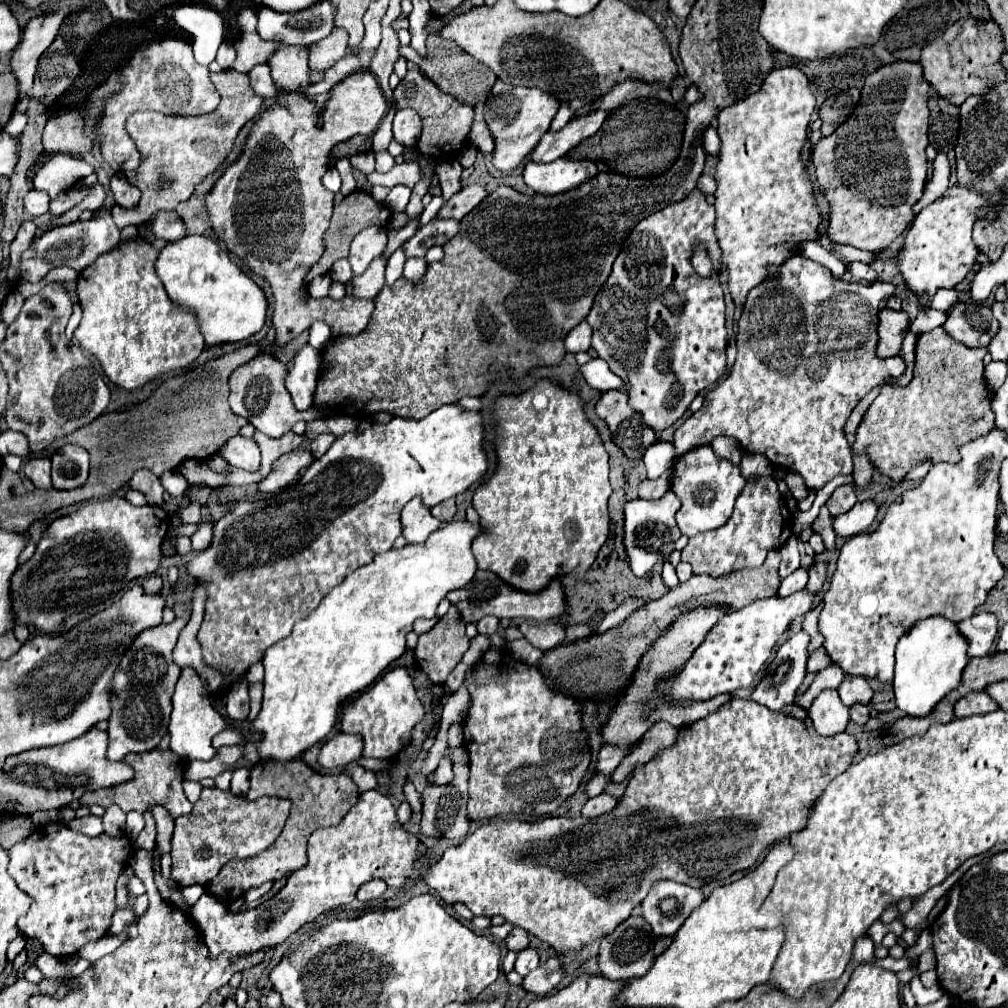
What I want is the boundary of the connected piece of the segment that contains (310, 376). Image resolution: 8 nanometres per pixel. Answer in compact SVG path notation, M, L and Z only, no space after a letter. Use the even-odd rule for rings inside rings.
M307 344L305 348L301 348L295 354L293 360L295 360L295 364L287 376L287 390L293 396L295 408L305 410L303 406L313 404L315 384L317 384L319 372L321 372L321 354L319 354L319 350L311 348Z

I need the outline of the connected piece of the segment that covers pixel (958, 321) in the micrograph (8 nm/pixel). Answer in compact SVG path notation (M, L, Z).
M957 302L947 310L943 330L969 348L987 346L997 332L997 320L993 318L987 302Z

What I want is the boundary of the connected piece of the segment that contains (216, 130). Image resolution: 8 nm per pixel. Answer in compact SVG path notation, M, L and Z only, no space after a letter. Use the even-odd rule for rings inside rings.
M223 70L219 74L211 72L211 82L215 84L215 88L221 96L221 104L209 116L183 118L183 116L165 116L165 114L159 114L159 112L141 112L141 114L135 114L127 120L127 132L133 138L133 142L135 142L139 154L141 154L141 164L139 164L139 168L127 172L125 178L129 180L129 184L133 184L141 190L141 202L133 210L123 210L119 206L115 208L113 220L119 228L139 226L143 222L149 222L153 218L153 214L157 214L159 210L175 210L179 202L187 200L193 194L193 188L207 174L211 174L215 168L219 168L219 164L223 164L223 160L227 158L227 154L233 148L233 140L235 140L237 132L245 126L245 122L249 122L261 110L263 100L249 88L247 74L239 74L235 70Z

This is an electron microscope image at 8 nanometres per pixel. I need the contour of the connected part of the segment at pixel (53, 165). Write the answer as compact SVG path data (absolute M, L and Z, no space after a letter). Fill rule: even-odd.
M53 154L35 174L33 184L37 190L43 190L51 198L55 198L59 192L69 190L91 172L93 166L81 158L75 158L71 154Z

